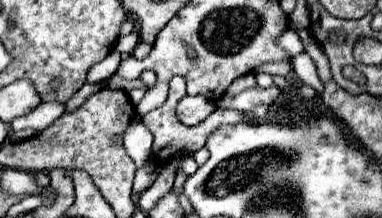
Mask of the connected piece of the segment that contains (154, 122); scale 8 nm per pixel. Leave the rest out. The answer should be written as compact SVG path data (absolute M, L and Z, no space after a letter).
M175 76L175 78L171 80L171 88L169 88L169 98L167 98L167 102L165 102L163 106L151 110L149 114L145 114L145 116L141 118L143 124L151 130L153 138L155 138L155 140L153 140L153 146L151 146L151 152L153 152L153 158L155 158L159 164L171 160L171 158L173 158L175 154L179 154L179 152L189 152L189 154L193 154L193 152L197 152L199 148L203 148L207 136L215 130L215 126L249 122L249 116L247 116L245 112L239 112L239 110L227 110L227 108L217 108L217 110L215 110L209 118L205 118L201 124L197 124L197 126L185 126L185 124L179 122L177 112L175 112L177 102L179 102L183 96L185 96L185 80L183 80L181 76Z

